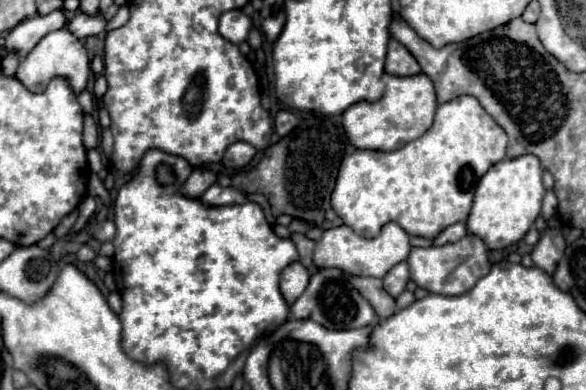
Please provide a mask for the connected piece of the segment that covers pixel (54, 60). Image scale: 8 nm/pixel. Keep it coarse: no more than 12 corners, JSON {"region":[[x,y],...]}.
{"region":[[66,28],[50,32],[20,62],[16,78],[44,92],[64,78],[80,94],[86,48]]}

